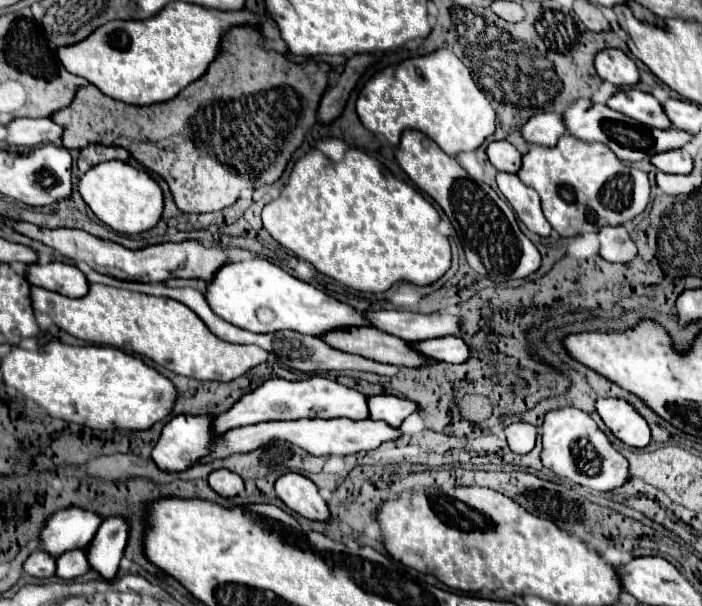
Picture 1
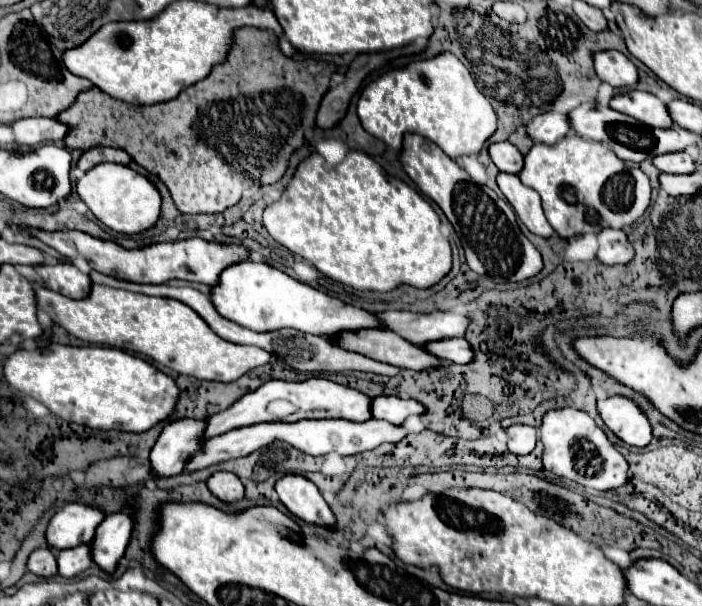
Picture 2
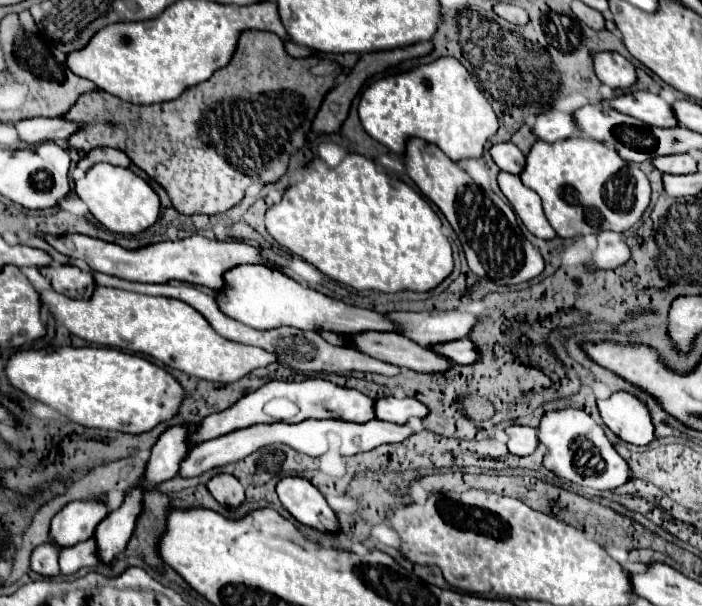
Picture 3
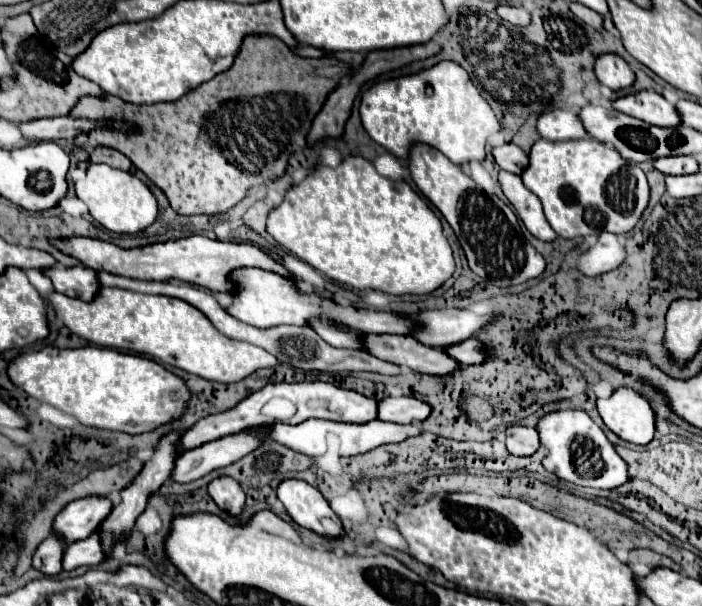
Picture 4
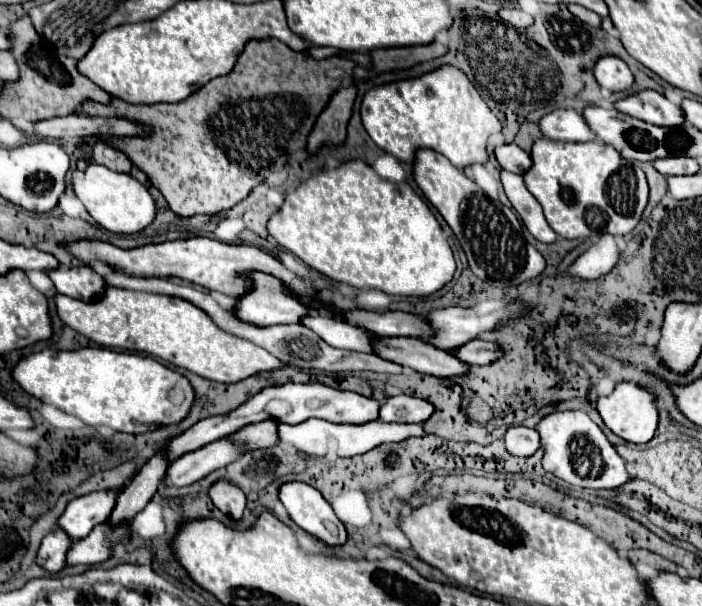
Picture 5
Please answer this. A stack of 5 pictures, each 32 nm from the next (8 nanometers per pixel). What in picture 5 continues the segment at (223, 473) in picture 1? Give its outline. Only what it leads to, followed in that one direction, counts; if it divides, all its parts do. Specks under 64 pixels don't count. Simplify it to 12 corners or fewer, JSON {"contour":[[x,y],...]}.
{"contour":[[230,480],[210,486],[210,498],[224,514],[240,520],[244,492]]}

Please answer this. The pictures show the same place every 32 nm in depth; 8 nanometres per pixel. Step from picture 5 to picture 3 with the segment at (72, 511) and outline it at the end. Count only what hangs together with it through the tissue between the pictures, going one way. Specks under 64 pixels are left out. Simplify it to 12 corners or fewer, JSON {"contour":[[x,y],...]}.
{"contour":[[68,502],[52,518],[60,548],[90,540],[108,510],[102,502]]}

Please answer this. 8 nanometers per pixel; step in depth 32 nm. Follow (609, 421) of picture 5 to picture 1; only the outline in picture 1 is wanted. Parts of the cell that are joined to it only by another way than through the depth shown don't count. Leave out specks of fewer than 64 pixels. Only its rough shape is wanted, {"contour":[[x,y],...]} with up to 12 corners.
{"contour":[[596,400],[596,412],[624,444],[646,448],[650,428],[628,402]]}

